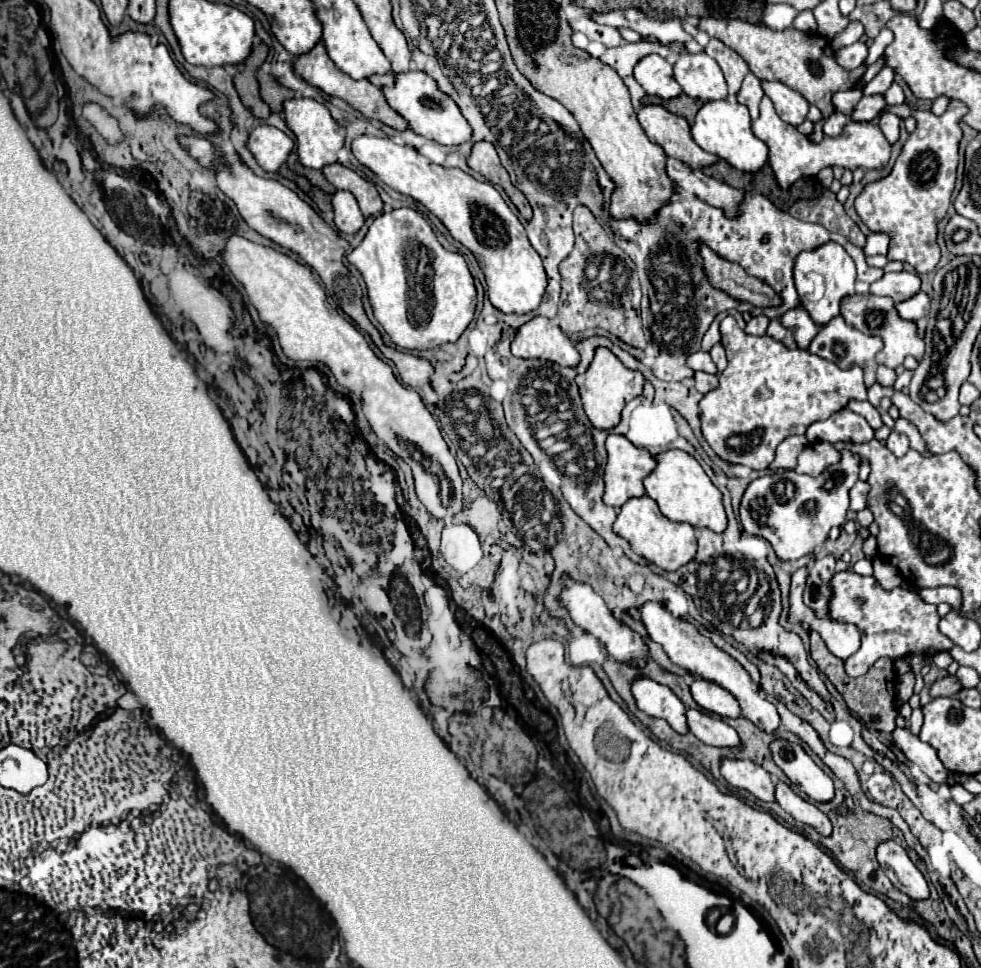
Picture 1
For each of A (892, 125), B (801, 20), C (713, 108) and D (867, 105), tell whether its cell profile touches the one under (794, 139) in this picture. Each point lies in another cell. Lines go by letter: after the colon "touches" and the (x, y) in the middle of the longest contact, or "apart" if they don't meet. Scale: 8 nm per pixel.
A: touches (884, 135)
B: apart
C: touches (762, 140)
D: touches (859, 121)

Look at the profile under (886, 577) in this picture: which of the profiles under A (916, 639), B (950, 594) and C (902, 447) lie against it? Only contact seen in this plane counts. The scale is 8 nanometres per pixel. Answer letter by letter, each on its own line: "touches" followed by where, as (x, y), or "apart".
A: touches (884, 588)
B: apart
C: apart

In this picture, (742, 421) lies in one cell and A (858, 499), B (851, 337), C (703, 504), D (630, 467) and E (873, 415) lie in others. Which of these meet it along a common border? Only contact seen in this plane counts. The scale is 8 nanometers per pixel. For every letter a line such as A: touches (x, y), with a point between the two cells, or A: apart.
A: apart
B: touches (840, 367)
C: apart
D: apart
E: touches (856, 400)

